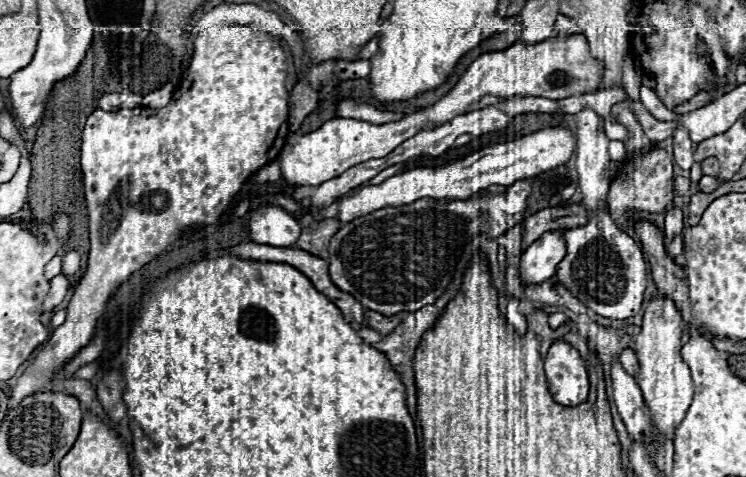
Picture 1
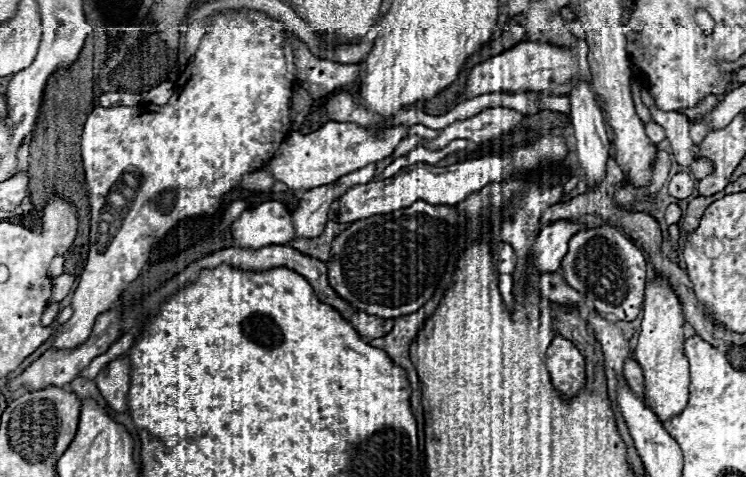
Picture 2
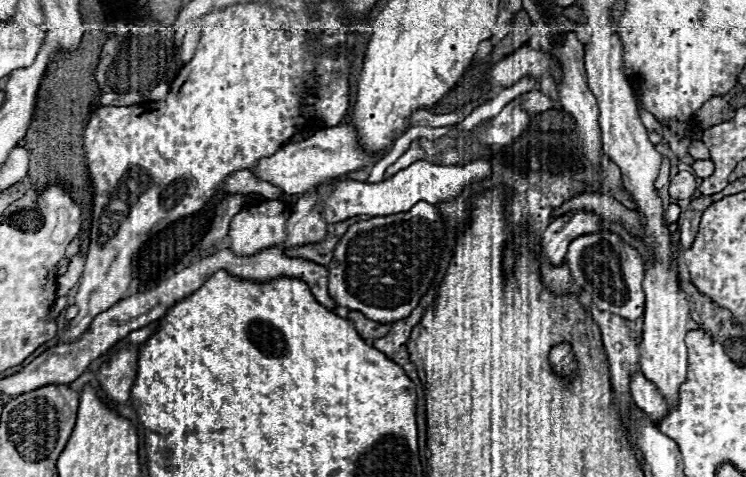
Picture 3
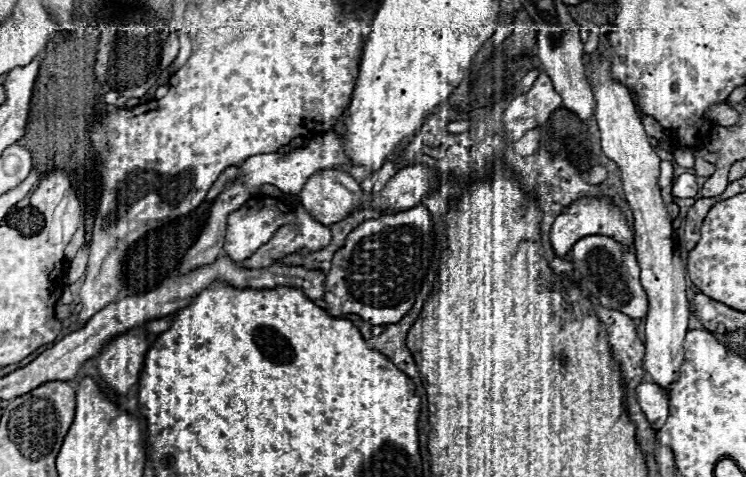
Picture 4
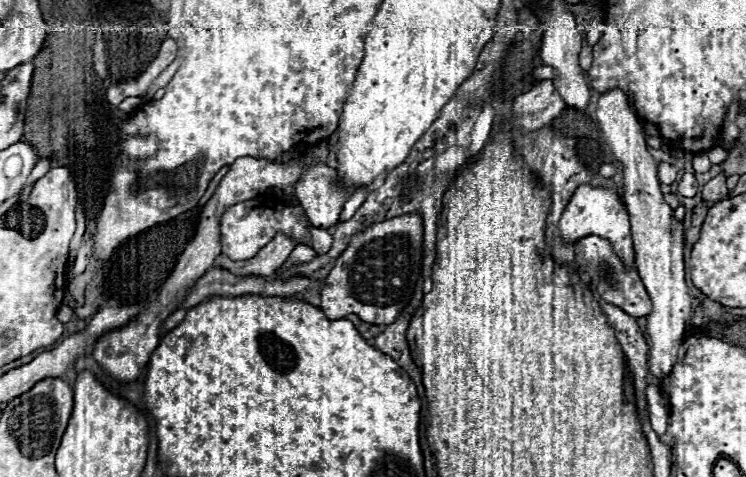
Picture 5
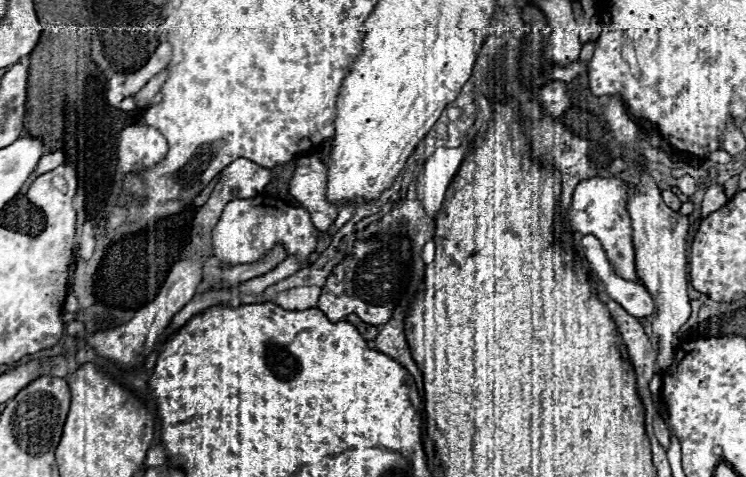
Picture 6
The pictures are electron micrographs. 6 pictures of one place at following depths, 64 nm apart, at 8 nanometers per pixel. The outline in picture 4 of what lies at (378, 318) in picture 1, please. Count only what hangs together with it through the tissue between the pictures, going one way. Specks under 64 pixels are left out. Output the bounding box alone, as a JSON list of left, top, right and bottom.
[346,314,384,340]

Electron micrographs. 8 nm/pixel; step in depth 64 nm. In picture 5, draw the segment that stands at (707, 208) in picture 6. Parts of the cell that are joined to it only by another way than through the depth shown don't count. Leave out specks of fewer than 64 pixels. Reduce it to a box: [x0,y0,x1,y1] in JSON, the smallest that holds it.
[702,174,728,208]

